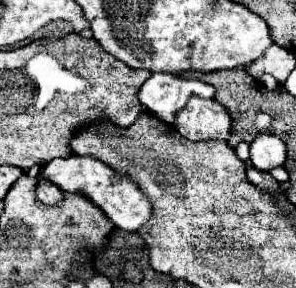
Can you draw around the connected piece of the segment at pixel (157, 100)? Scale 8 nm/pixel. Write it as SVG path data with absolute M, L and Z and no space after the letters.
M152 72L138 90L138 98L146 110L166 124L174 124L176 114L182 110L190 96L213 99L215 89L200 80L186 80L182 76Z

